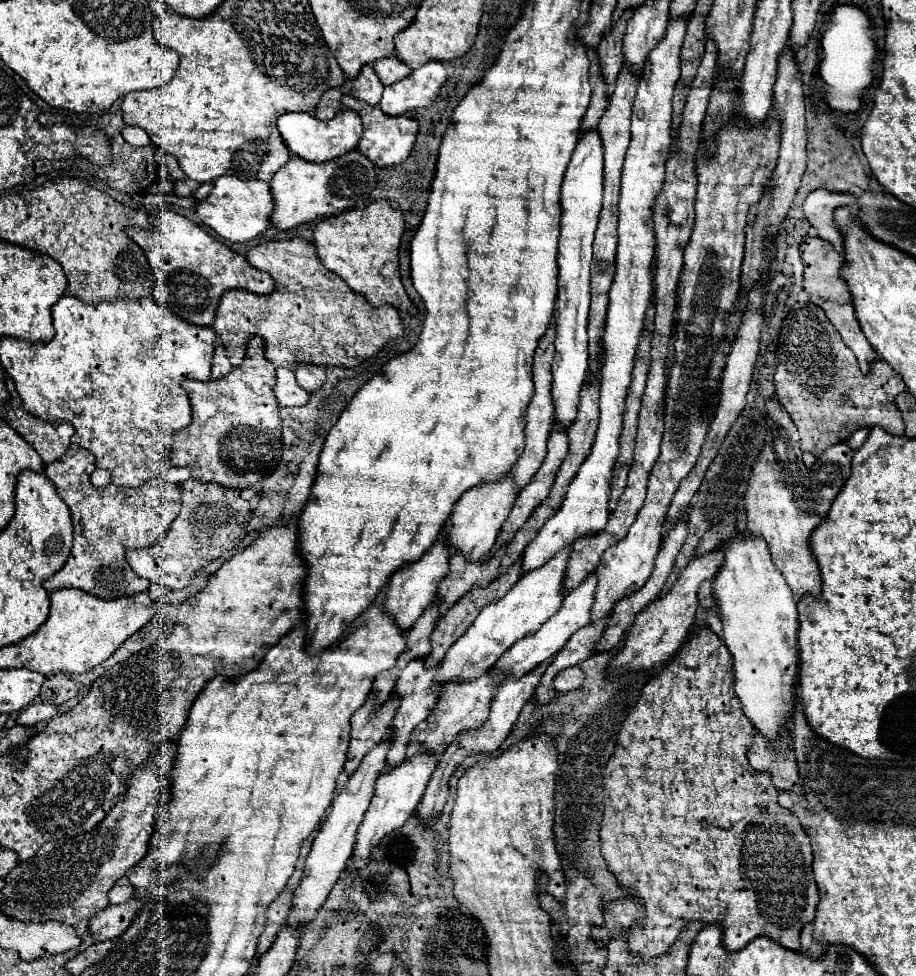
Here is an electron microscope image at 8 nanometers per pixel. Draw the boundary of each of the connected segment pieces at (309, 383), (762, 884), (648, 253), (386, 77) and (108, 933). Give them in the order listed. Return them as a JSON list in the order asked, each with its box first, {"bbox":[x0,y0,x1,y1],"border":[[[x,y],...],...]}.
[{"bbox":[295,365,325,393],"border":[[[301,365],[301,367],[295,367],[295,377],[297,377],[297,383],[313,393],[317,389],[323,387],[325,383],[325,367],[313,367],[313,365]]]},{"bbox":[599,625,819,959],"border":[[[703,625],[697,631],[689,633],[687,641],[681,645],[681,649],[675,653],[675,657],[671,657],[671,661],[661,669],[661,673],[657,673],[643,687],[641,699],[637,699],[633,711],[629,711],[629,715],[619,731],[617,747],[607,763],[607,775],[603,779],[605,811],[603,811],[599,837],[601,837],[603,857],[609,865],[609,869],[613,871],[613,875],[617,877],[619,885],[623,885],[627,893],[643,897],[643,903],[645,903],[643,921],[637,927],[633,927],[633,931],[629,931],[629,937],[627,937],[629,949],[635,955],[649,959],[649,957],[657,957],[657,955],[665,953],[671,947],[671,943],[677,939],[677,935],[681,933],[685,923],[691,919],[697,919],[703,923],[721,923],[723,933],[725,933],[723,943],[729,951],[737,951],[737,949],[745,947],[751,939],[755,939],[759,935],[767,935],[787,949],[793,949],[793,951],[801,949],[799,947],[801,927],[805,923],[813,921],[815,907],[819,903],[819,893],[817,893],[815,879],[811,873],[813,857],[811,857],[809,837],[803,831],[803,827],[799,825],[799,819],[795,817],[795,813],[791,813],[789,809],[785,809],[777,803],[777,795],[775,795],[777,789],[773,787],[769,773],[759,773],[749,765],[747,747],[753,741],[753,727],[749,723],[749,719],[745,719],[745,715],[741,715],[741,713],[743,713],[741,701],[737,699],[737,695],[733,691],[733,659],[729,655],[729,649],[707,625]]]},{"bbox":[523,19,687,571],"border":[[[671,19],[665,31],[665,37],[653,47],[649,53],[639,89],[635,95],[633,119],[631,119],[631,145],[627,149],[623,175],[621,175],[621,199],[619,199],[619,247],[617,247],[617,271],[615,281],[609,291],[609,309],[607,323],[603,335],[605,361],[601,369],[601,419],[595,435],[595,443],[591,453],[579,467],[577,475],[569,483],[565,501],[555,511],[551,519],[545,521],[537,537],[525,547],[523,553],[523,571],[531,571],[541,567],[547,559],[551,559],[559,549],[573,543],[581,535],[591,535],[591,531],[601,531],[605,521],[609,519],[609,497],[611,497],[611,471],[615,471],[615,463],[619,457],[619,435],[623,431],[623,413],[625,399],[633,379],[633,365],[639,347],[639,339],[643,333],[645,313],[651,305],[653,297],[653,279],[651,279],[651,263],[655,249],[653,235],[653,219],[651,207],[661,189],[665,175],[665,159],[671,147],[671,97],[675,83],[679,79],[679,51],[683,45],[683,37],[687,31],[687,19]]]},{"bbox":[373,55,411,85],"border":[[[391,55],[389,59],[377,59],[377,63],[373,63],[373,69],[379,75],[379,79],[381,79],[383,85],[391,85],[397,79],[403,79],[405,75],[409,75],[409,71],[411,71],[395,55]]]},{"bbox":[89,898,146,941],"border":[[[132,898],[121,905],[107,905],[103,911],[99,911],[89,921],[89,933],[95,941],[107,941],[119,937],[125,929],[129,929],[129,923],[139,915],[141,907],[146,900]]]}]

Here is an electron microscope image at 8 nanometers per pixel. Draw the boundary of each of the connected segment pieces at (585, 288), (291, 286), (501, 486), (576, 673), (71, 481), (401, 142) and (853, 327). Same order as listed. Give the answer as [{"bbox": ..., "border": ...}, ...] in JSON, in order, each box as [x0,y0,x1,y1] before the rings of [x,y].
[{"bbox":[553,129,603,427],"border":[[[583,129],[579,133],[577,147],[565,171],[561,187],[561,237],[559,237],[559,293],[557,293],[557,339],[553,371],[553,403],[555,423],[569,427],[577,415],[579,391],[589,371],[589,349],[587,349],[587,313],[589,313],[589,265],[591,245],[597,229],[603,195],[603,147],[597,129]]]},{"bbox":[213,237,403,367],"border":[[[303,237],[259,243],[249,249],[247,261],[253,267],[267,271],[275,281],[275,289],[269,295],[253,295],[251,291],[225,291],[225,295],[221,297],[213,329],[217,337],[223,341],[227,357],[233,367],[239,367],[243,363],[247,341],[251,335],[259,335],[265,341],[267,359],[275,367],[293,367],[297,363],[315,363],[325,367],[327,365],[355,367],[367,357],[373,357],[379,349],[383,349],[383,345],[389,339],[403,335],[403,323],[393,305],[381,307],[369,305],[363,295],[349,289],[349,285],[341,277],[337,277],[333,271],[321,265],[315,245]]]},{"bbox":[449,473,519,561],"border":[[[505,473],[499,481],[485,481],[473,489],[469,489],[467,493],[461,495],[461,499],[457,501],[453,515],[451,515],[451,523],[449,523],[449,543],[453,543],[455,549],[459,549],[461,553],[465,553],[465,557],[469,561],[479,561],[483,559],[483,555],[487,555],[497,539],[497,533],[501,529],[501,525],[505,523],[505,519],[509,517],[509,511],[513,509],[513,503],[519,495],[519,489],[513,483],[513,473]]]},{"bbox":[553,667,583,691],"border":[[[567,667],[565,671],[561,671],[561,675],[557,675],[557,679],[553,679],[553,687],[557,691],[571,691],[581,687],[583,681],[583,671],[579,667]]]},{"bbox":[43,443,181,599],"border":[[[71,443],[67,453],[57,463],[51,463],[45,467],[45,475],[57,485],[59,495],[63,497],[63,501],[67,503],[67,507],[71,511],[75,535],[73,535],[71,553],[69,553],[65,565],[61,567],[61,571],[57,571],[49,579],[45,579],[43,587],[47,593],[53,593],[55,589],[63,589],[63,587],[75,587],[75,589],[91,593],[99,599],[121,599],[121,597],[131,597],[131,595],[143,593],[143,591],[147,591],[149,581],[145,581],[133,573],[133,569],[125,561],[125,551],[133,549],[133,547],[149,547],[167,531],[167,527],[175,521],[175,515],[181,511],[181,487],[175,483],[169,483],[169,481],[165,483],[165,479],[159,475],[159,477],[145,481],[141,487],[133,487],[133,489],[117,487],[117,485],[99,489],[89,479],[93,471],[95,471],[93,453],[89,453],[87,449],[83,449],[77,443]]]},{"bbox":[341,95,417,167],"border":[[[345,95],[341,99],[341,105],[347,109],[355,109],[361,115],[363,121],[363,135],[359,141],[359,149],[365,157],[369,157],[377,167],[391,167],[397,163],[403,163],[415,143],[415,135],[417,135],[417,119],[411,115],[385,115],[381,111],[379,105],[369,105],[369,103],[361,103],[361,99],[353,99],[353,95]]]},{"bbox":[801,237,877,371],"border":[[[807,237],[801,247],[801,259],[803,259],[803,265],[805,265],[805,279],[803,279],[803,287],[807,289],[807,295],[811,299],[811,303],[819,305],[825,315],[831,319],[831,323],[835,325],[835,329],[841,333],[843,341],[847,343],[847,347],[851,347],[851,351],[855,353],[857,361],[859,361],[859,367],[861,371],[869,371],[869,363],[877,359],[877,353],[875,349],[869,345],[869,341],[865,339],[861,327],[859,327],[859,321],[855,317],[855,311],[853,311],[853,303],[851,303],[851,295],[845,287],[845,283],[841,281],[839,277],[839,269],[841,269],[841,263],[843,263],[843,255],[835,251],[835,247],[825,241],[825,239],[819,239],[819,237]]]}]

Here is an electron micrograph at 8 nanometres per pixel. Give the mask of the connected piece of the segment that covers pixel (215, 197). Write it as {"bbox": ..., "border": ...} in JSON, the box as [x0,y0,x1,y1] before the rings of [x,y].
{"bbox":[197,175,275,243],"border":[[[225,175],[225,177],[219,177],[213,185],[215,187],[209,193],[209,197],[199,201],[197,215],[205,225],[209,225],[213,231],[217,231],[223,239],[233,241],[233,243],[243,243],[271,227],[275,199],[273,199],[269,183],[261,183],[255,179],[241,181],[233,175]]]}

